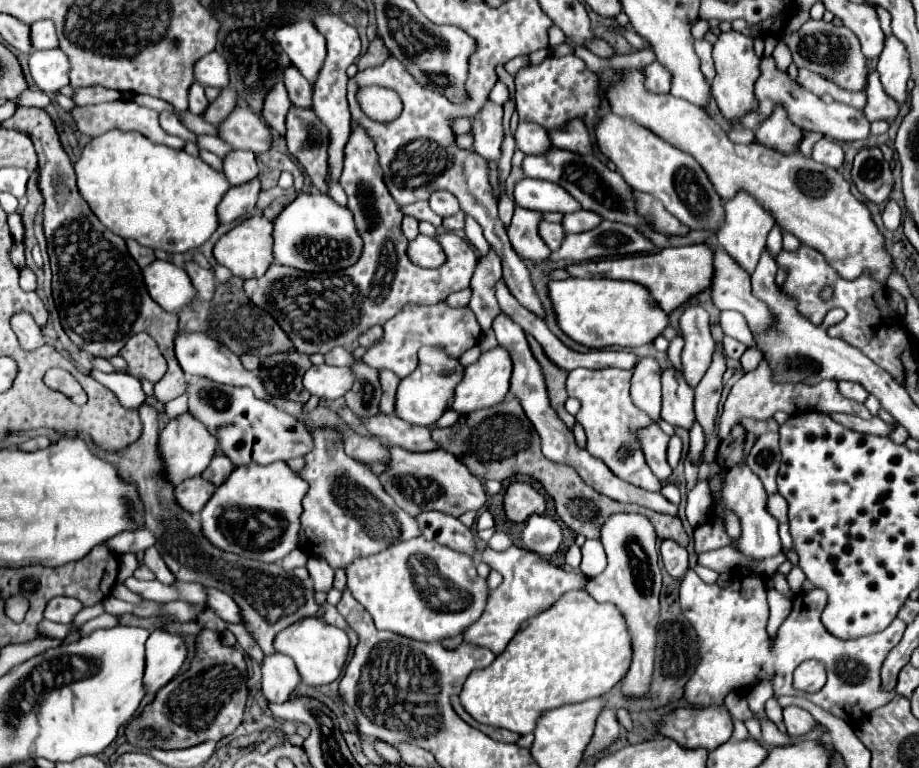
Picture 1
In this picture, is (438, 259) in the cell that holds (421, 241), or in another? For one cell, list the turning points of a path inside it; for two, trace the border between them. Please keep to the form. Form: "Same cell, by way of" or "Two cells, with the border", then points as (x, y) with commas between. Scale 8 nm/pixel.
Same cell, by way of (430, 250)

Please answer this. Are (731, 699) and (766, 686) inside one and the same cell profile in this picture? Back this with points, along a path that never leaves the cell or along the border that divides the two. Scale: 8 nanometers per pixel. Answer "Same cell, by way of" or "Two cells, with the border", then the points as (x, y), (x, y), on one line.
Two cells, with the border (745, 692), (745, 697), (748, 702), (748, 706), (751, 709), (751, 712), (753, 712), (754, 716)

